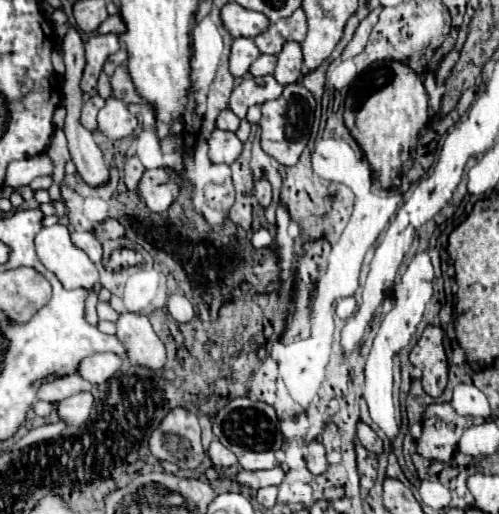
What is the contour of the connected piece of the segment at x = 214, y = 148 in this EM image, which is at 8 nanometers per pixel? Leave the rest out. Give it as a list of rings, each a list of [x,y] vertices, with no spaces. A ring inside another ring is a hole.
[[[214,128],[208,138],[208,148],[208,156],[214,164],[232,164],[242,152],[242,142],[234,132]]]

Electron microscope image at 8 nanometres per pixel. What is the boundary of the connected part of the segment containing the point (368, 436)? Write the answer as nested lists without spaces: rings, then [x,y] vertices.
[[[358,422],[358,440],[362,442],[362,446],[366,450],[370,450],[374,454],[382,454],[384,452],[384,444],[378,438],[378,434],[370,426],[366,426],[364,422]]]

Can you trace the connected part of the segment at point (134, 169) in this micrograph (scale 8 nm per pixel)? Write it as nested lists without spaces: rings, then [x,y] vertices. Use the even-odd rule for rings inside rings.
[[[134,156],[134,158],[126,158],[126,164],[124,164],[124,184],[130,192],[136,192],[136,182],[140,182],[140,178],[144,176],[144,166],[142,162]]]

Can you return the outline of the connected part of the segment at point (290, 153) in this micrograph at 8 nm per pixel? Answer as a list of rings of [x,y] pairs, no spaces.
[[[290,84],[284,86],[284,96],[276,100],[268,100],[262,104],[262,120],[260,120],[260,130],[262,130],[262,150],[276,158],[284,166],[294,166],[302,154],[302,150],[308,144],[312,124],[314,124],[314,96],[302,86],[302,84]]]

